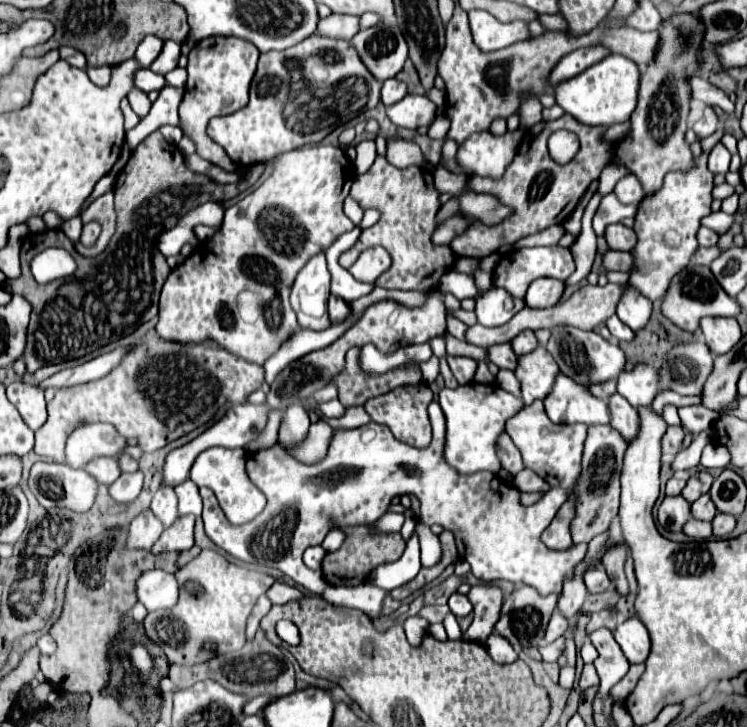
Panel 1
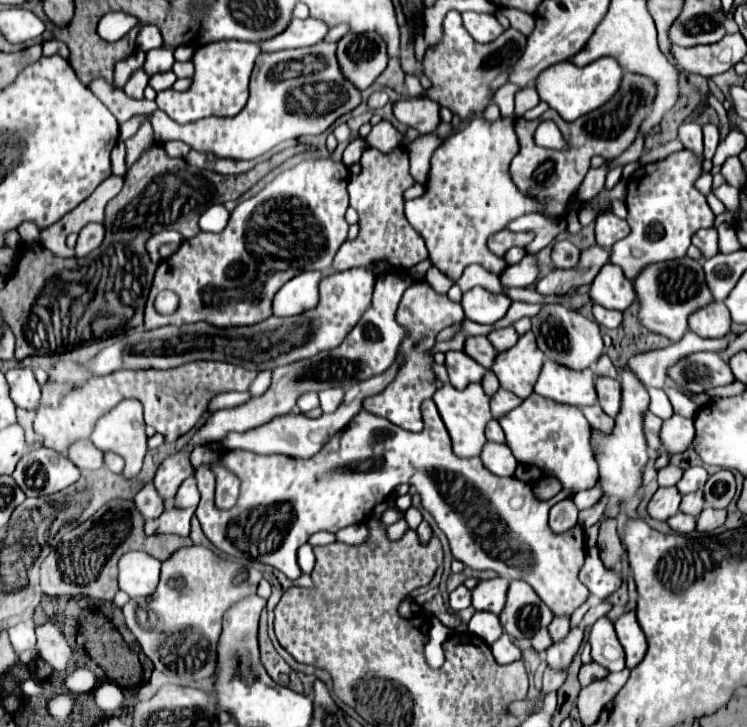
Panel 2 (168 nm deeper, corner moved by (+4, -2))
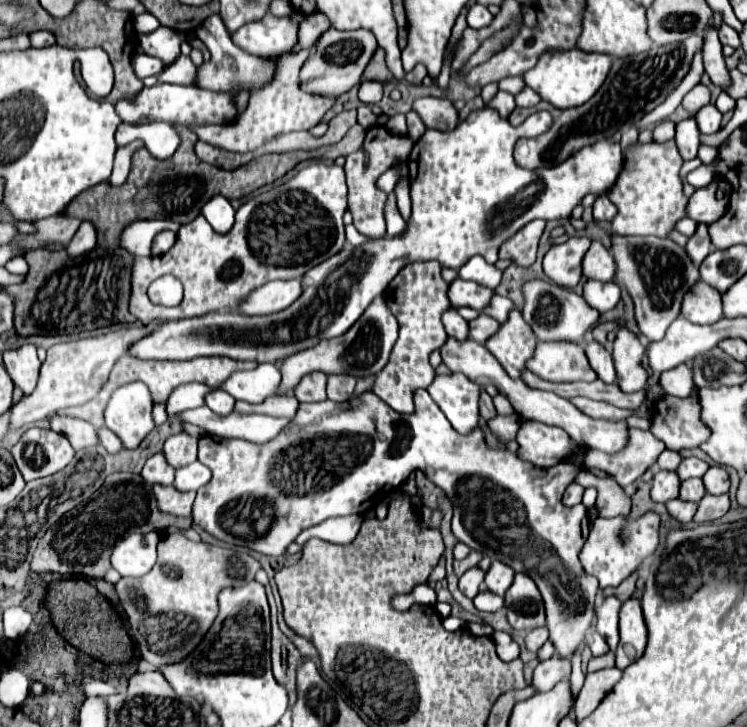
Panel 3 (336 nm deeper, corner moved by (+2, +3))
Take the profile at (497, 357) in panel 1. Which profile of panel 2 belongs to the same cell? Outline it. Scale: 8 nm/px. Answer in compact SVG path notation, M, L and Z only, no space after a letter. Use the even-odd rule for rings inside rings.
M470 337L466 341L466 347L464 347L464 353L468 353L474 361L478 361L480 365L484 365L486 369L490 369L494 365L494 359L496 359L496 351L492 347L492 343L486 339L486 337Z

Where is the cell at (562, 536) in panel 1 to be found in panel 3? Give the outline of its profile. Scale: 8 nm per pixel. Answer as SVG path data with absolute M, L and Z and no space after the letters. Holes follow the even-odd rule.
M572 482L568 488L566 488L566 492L564 492L564 504L566 506L576 506L576 504L580 504L580 500L582 500L582 494L584 494L584 486L580 486L578 482Z

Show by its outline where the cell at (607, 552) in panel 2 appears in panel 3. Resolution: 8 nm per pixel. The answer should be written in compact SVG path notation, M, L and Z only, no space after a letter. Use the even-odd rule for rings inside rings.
M582 470L576 478L582 486L594 486L598 490L596 506L600 510L600 516L614 518L614 516L628 516L630 514L630 496L622 490L622 486L612 478L598 478L586 470Z

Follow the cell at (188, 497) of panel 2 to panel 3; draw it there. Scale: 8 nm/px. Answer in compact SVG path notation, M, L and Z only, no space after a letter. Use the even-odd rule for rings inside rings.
M192 462L192 466L182 466L180 470L176 470L176 480L174 486L180 492L188 492L188 490L198 490L202 488L210 478L210 470L208 466L204 466L202 462Z

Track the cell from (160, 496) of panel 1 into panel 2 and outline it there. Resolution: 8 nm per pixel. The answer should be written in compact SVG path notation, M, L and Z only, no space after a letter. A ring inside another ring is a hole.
M182 449L176 455L170 455L164 459L164 463L160 465L160 469L156 471L154 477L154 487L158 491L158 495L162 495L164 499L164 507L172 505L172 499L176 495L176 489L180 487L180 483L188 477L194 475L194 469L188 461L188 453Z

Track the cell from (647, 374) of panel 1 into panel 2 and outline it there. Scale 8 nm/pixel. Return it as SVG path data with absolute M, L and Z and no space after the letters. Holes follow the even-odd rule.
M688 331L674 345L630 357L628 367L630 367L630 371L634 371L634 375L638 375L640 383L644 383L644 387L648 387L648 389L650 387L664 387L666 369L672 367L672 363L676 363L678 359L682 359L690 353L696 353L696 351L722 351L722 347L726 347L728 341L730 341L730 337L702 339L696 333Z

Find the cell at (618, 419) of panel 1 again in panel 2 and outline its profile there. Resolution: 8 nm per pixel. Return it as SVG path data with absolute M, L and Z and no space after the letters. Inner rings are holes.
M596 377L596 393L598 393L600 407L606 411L606 415L610 415L614 419L620 411L620 403L622 403L620 381L610 379L610 377Z

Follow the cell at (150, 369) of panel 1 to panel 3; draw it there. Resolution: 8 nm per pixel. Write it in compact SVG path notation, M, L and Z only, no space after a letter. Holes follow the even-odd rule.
M124 354L122 358L118 358L118 362L114 364L112 372L110 372L110 378L108 382L102 386L102 390L98 392L96 398L92 398L92 402L86 402L78 408L68 408L60 414L70 414L70 416L78 416L90 424L94 424L96 428L104 426L104 418L102 418L102 412L112 396L112 392L122 386L122 384L128 384L128 382L134 382L134 380L142 380L144 384L148 384L150 392L152 392L152 398L154 402L164 402L168 400L170 392L180 386L180 384L188 384L188 382L202 382L206 386L212 386L212 388L218 388L232 372L236 370L252 370L256 368L258 362L238 362L238 360L232 360L232 358L220 358L220 356L214 356L214 358L194 358L194 360L184 360L184 362L160 362L160 360L140 360L136 356L130 356L130 354Z

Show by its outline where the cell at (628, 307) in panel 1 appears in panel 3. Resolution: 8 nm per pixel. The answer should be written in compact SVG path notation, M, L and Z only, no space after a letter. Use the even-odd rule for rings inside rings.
M592 240L588 254L584 254L584 262L582 262L584 276L600 282L610 282L614 276L614 270L616 270L616 264L610 250L604 248L600 242Z

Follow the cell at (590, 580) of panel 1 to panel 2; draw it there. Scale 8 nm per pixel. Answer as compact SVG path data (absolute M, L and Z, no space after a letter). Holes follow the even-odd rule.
M590 549L586 555L586 563L580 571L580 581L594 597L606 599L620 587L620 573L606 569L598 557L598 549Z

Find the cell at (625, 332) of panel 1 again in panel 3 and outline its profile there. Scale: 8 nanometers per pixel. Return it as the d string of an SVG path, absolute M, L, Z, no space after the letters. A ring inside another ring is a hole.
M586 280L584 298L598 312L606 312L606 310L610 310L610 308L614 308L618 304L620 286L614 284L614 282L592 282L592 280Z

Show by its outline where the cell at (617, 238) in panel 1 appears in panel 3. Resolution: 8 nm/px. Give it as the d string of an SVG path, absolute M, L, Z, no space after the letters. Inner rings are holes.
M598 196L592 208L594 208L594 218L600 218L600 220L612 220L616 214L616 206L606 196Z

